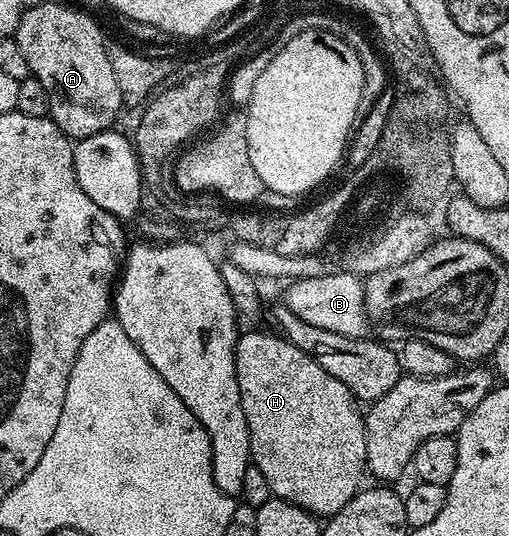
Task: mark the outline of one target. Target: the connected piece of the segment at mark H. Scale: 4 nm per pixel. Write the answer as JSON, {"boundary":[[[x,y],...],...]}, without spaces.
{"boundary":[[[248,330],[236,342],[238,390],[250,430],[252,464],[262,470],[275,499],[306,508],[317,518],[338,514],[365,483],[365,413],[352,391],[326,374],[310,354],[275,331],[256,331]]]}

